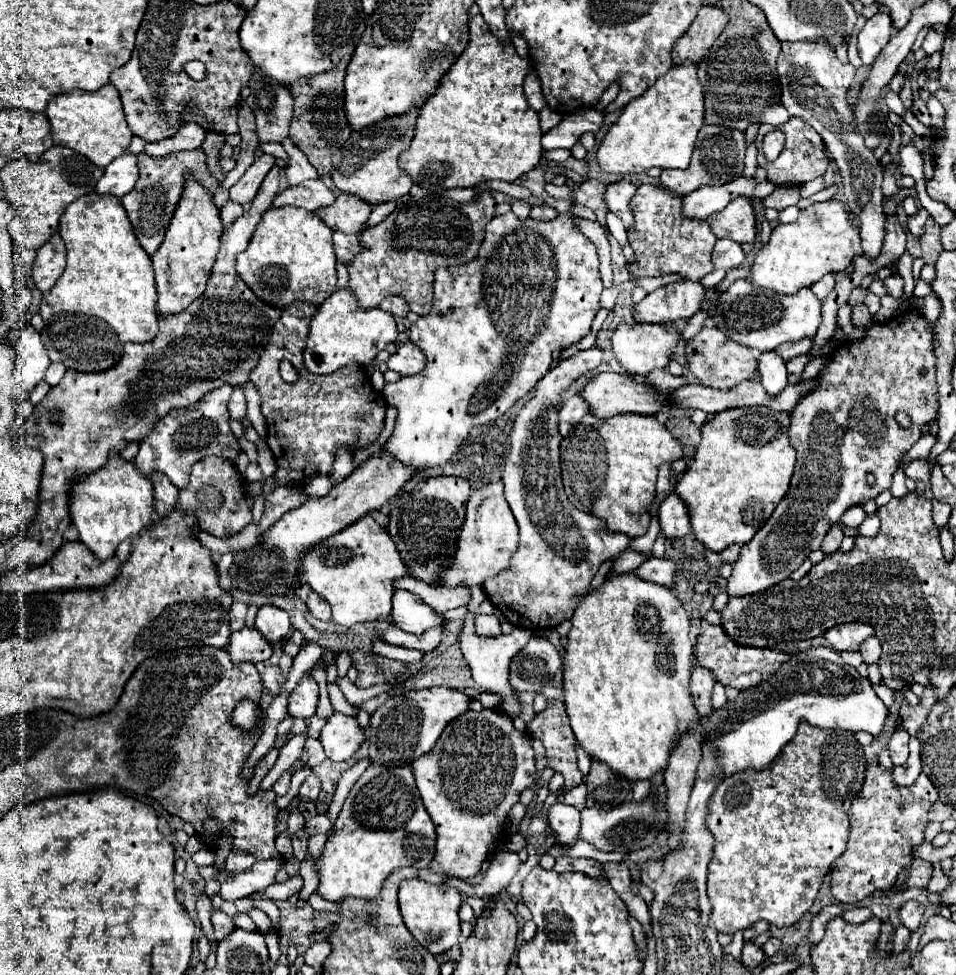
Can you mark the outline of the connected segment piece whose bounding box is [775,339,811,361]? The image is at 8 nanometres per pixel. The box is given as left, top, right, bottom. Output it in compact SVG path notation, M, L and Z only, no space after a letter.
M805 339L805 341L801 341L801 343L785 343L785 345L777 347L775 351L781 353L781 357L783 357L785 361L789 361L789 359L793 359L793 357L797 357L797 355L807 353L809 349L811 349L811 341Z

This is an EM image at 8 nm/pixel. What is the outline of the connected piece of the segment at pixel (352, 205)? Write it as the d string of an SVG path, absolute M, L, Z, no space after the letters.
M339 195L333 205L321 207L315 213L333 229L341 233L361 233L373 205L361 201L355 195Z

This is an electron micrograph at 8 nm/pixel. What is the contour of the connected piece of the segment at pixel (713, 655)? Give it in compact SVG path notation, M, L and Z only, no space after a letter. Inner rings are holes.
M701 621L701 633L697 637L695 657L697 663L707 667L719 683L741 691L741 689L755 687L757 683L761 683L761 679L769 679L769 675L781 669L787 663L787 659L793 655L775 649L765 649L765 647L741 647L739 643L729 639L729 635L725 635L725 629L721 625L711 625L707 621Z

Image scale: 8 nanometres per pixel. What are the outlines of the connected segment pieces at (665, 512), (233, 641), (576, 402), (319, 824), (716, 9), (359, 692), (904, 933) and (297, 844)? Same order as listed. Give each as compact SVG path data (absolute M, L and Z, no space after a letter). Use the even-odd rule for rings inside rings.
M671 493L661 503L661 507L659 507L659 523L661 523L661 531L669 539L679 539L679 537L685 537L685 535L691 533L685 503L675 493Z
M241 629L237 633L231 633L229 645L227 645L229 657L233 663L259 663L267 661L273 653L273 647L267 643L267 639L257 629Z
M579 395L567 399L567 401L561 405L561 411L559 411L559 431L561 431L561 435L563 435L563 437L569 435L569 431L573 429L573 425L575 425L583 415L587 415L587 413L589 413L589 405L587 405Z
M319 813L319 815L315 815L311 821L307 821L307 825L305 825L307 835L311 835L313 831L327 833L327 831L329 831L329 827L331 827L331 821L329 821L327 817L329 817L329 813Z
M703 5L691 27L675 43L671 51L673 63L675 65L685 61L699 63L703 55L709 51L709 47L715 43L719 33L725 29L725 25L727 25L727 15L721 11L719 5Z
M347 677L345 679L337 679L337 685L341 687L343 695L347 701L351 701L351 705L361 705L363 701L379 695L385 691L385 685L375 685L375 687L369 687L369 689L359 689L355 687Z
M899 925L899 927L895 929L895 947L893 947L893 953L903 951L905 945L909 943L909 939L911 939L911 931L905 929L903 925Z
M293 837L292 847L293 847L293 855L297 860L303 861L306 859L308 854L306 838Z

